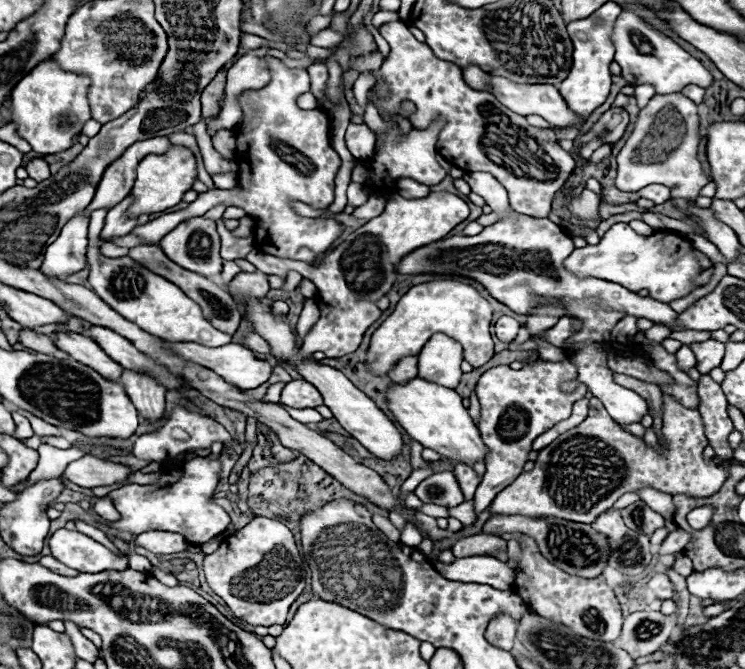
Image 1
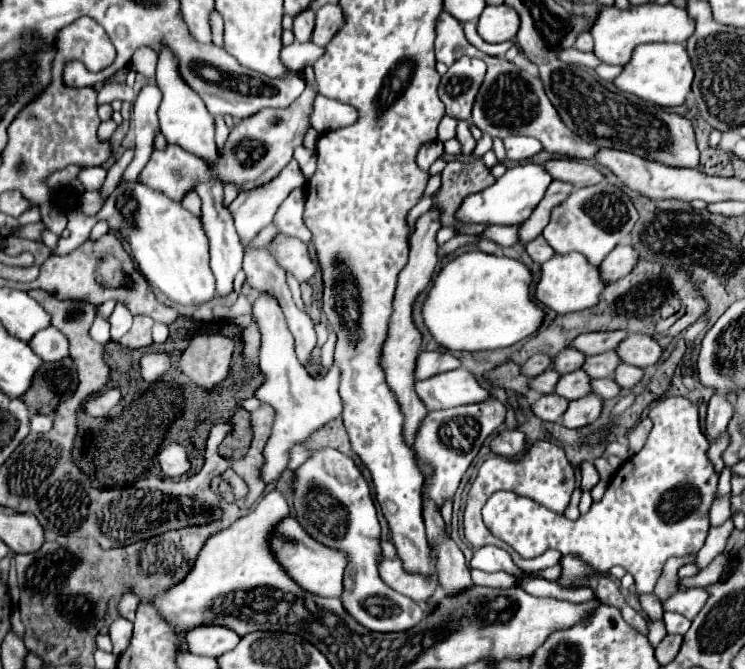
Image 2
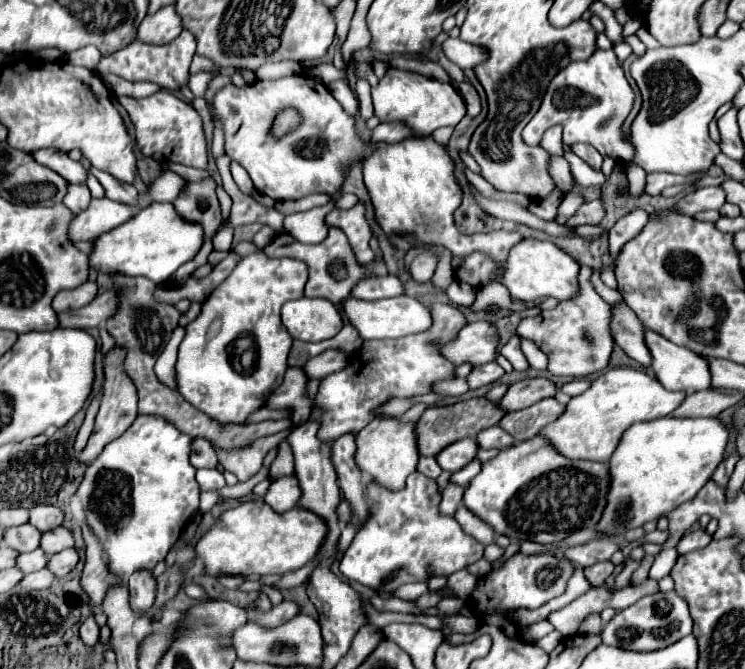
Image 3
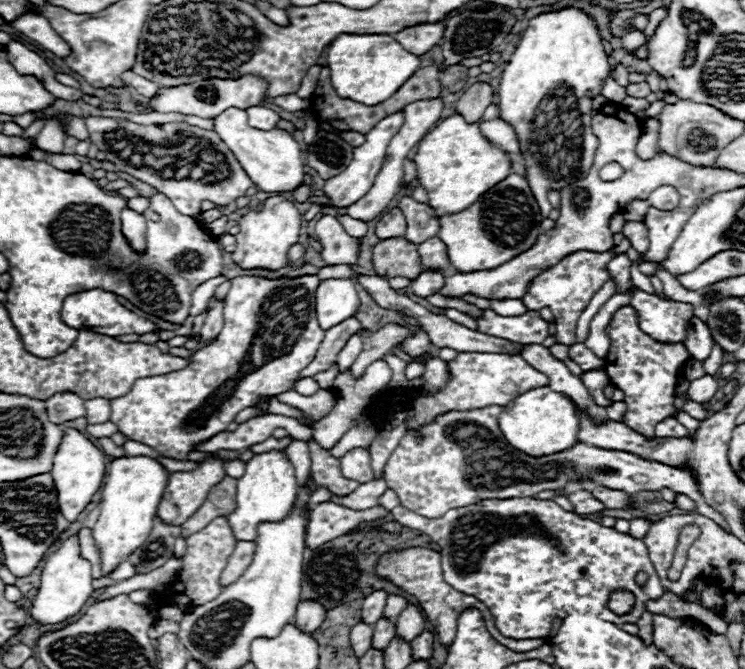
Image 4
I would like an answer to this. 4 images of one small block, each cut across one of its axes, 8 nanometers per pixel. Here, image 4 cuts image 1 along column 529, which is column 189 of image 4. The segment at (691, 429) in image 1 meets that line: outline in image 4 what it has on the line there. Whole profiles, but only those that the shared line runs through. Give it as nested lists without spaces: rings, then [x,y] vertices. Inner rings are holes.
[[[206,458],[192,472],[174,472],[170,474],[164,498],[156,510],[156,516],[162,522],[180,526],[186,522],[206,500],[212,486],[222,482],[226,476],[224,460]]]

